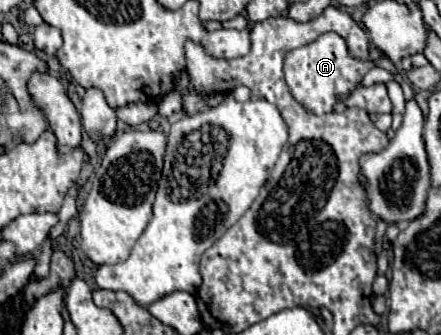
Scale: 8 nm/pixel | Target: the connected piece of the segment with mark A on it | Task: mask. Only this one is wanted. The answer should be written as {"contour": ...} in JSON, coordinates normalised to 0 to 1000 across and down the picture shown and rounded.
{"contour":[[[737,96],[719,113],[719,125],[701,125],[692,137],[678,137],[673,149],[660,149],[646,167],[642,221],[660,287],[696,334],[737,340],[737,334],[751,334],[751,322],[760,316],[760,299],[791,287],[846,197],[850,185],[819,185],[819,173],[800,173],[791,161],[791,143],[782,137],[782,113],[755,96]]]}

